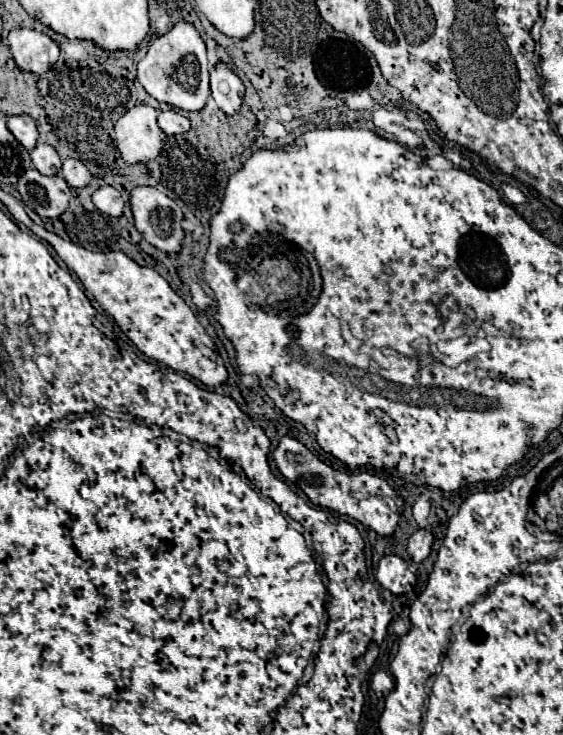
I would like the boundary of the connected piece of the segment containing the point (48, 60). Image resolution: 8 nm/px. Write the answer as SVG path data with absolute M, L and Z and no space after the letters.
M15 28L7 36L9 52L21 70L45 74L59 58L59 46L43 32Z

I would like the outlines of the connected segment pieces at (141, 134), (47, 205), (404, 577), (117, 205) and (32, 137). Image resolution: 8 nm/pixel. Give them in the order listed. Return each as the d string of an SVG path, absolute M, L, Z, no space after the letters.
M135 106L115 122L115 142L127 164L155 160L163 148L163 132L157 126L157 110Z
M35 168L27 170L19 182L17 190L31 210L35 210L41 218L57 218L61 216L71 198L71 188L61 176L43 176Z
M399 556L381 558L375 578L385 590L393 594L407 594L415 586L415 574L409 570L407 562Z
M101 186L93 196L93 204L103 214L109 214L109 216L115 216L115 218L119 218L125 210L125 200L121 198L121 194L113 186Z
M11 116L11 118L7 118L7 128L23 148L27 148L27 150L35 148L37 128L35 128L35 120L31 120L31 116Z

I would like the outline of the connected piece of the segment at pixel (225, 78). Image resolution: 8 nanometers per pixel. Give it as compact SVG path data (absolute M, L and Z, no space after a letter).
M217 64L211 72L211 92L213 98L227 116L235 114L241 108L241 100L245 94L245 86L237 74L229 70L227 64Z

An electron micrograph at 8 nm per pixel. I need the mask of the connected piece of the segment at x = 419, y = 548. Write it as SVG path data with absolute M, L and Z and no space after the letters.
M417 530L415 534L411 534L407 542L407 554L411 556L413 562L423 562L431 552L431 544L433 544L433 534L427 530Z

